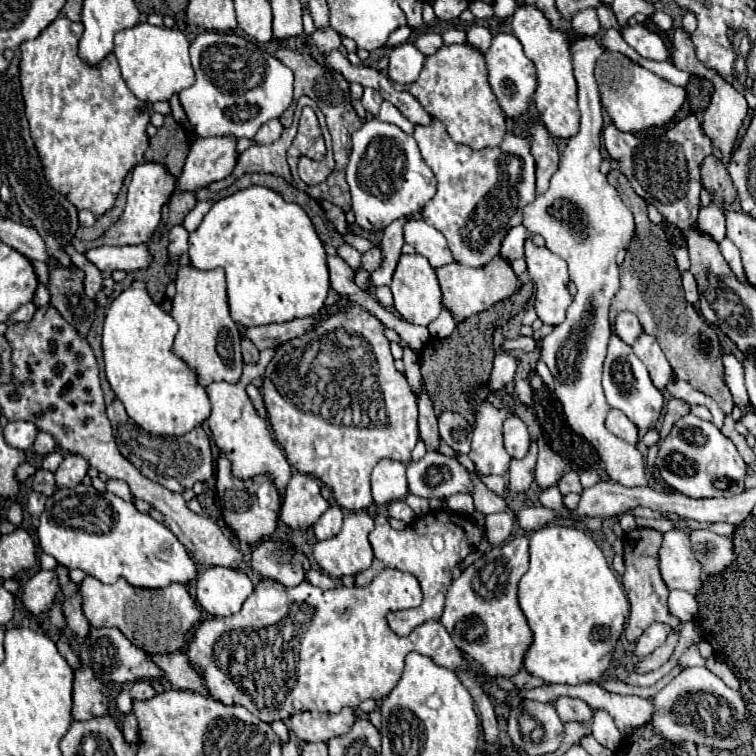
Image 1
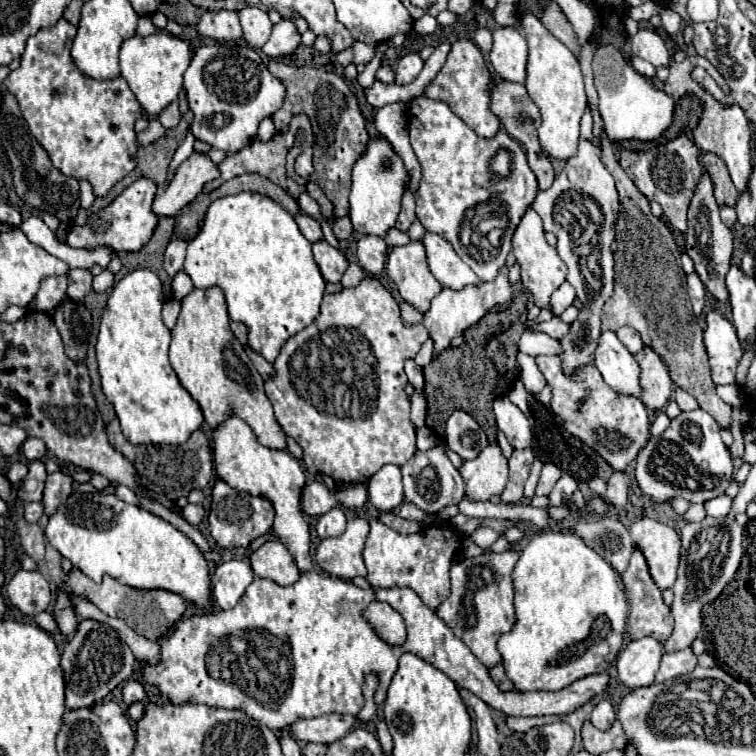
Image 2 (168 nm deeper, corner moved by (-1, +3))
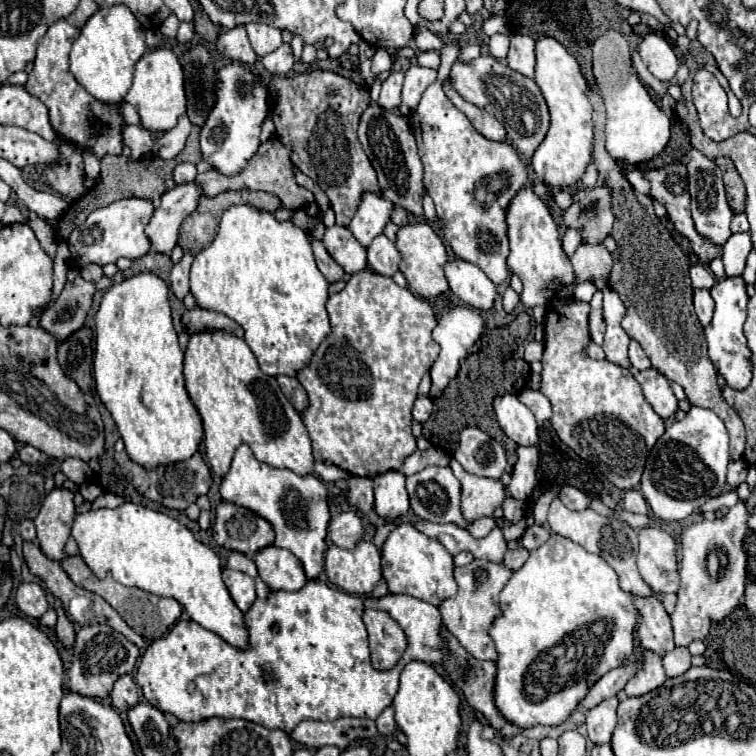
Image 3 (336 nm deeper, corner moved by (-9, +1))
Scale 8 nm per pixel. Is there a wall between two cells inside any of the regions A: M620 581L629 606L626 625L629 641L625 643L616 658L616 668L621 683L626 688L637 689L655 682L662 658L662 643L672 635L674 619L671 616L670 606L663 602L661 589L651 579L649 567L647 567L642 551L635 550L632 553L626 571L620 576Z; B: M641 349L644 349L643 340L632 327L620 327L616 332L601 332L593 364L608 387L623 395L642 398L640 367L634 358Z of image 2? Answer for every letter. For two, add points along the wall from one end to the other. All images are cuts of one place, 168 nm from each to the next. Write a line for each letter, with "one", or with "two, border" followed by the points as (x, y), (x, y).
A: two, border (629, 640), (650, 636), (661, 644)
B: two, border (616, 332), (618, 340), (633, 356)

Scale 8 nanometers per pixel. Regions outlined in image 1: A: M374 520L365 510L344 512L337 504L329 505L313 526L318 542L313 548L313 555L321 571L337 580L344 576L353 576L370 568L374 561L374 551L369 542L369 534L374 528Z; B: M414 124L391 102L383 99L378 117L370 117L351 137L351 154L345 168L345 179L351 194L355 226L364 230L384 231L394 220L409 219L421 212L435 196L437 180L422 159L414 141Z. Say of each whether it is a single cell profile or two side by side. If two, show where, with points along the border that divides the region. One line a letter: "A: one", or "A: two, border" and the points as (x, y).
A: two, border (344, 512), (340, 529), (332, 537), (318, 541)
B: two, border (377, 118), (389, 123), (395, 123), (412, 135)

